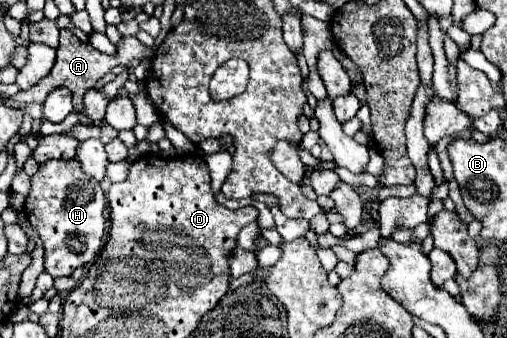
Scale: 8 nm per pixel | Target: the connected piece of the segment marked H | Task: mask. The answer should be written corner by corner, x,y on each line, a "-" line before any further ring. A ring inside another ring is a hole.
49,160
49,162
41,164
37,174
31,176
31,194
27,196
25,208
35,210
35,218
31,218
29,224
39,234
39,238
43,242
45,272
49,272
53,278
71,276
77,266
89,264
97,256
97,252
101,250
103,238
107,236
107,230
109,230
107,198
99,186
99,182
81,172
77,160
-
55,192
61,192
61,196
55,198

